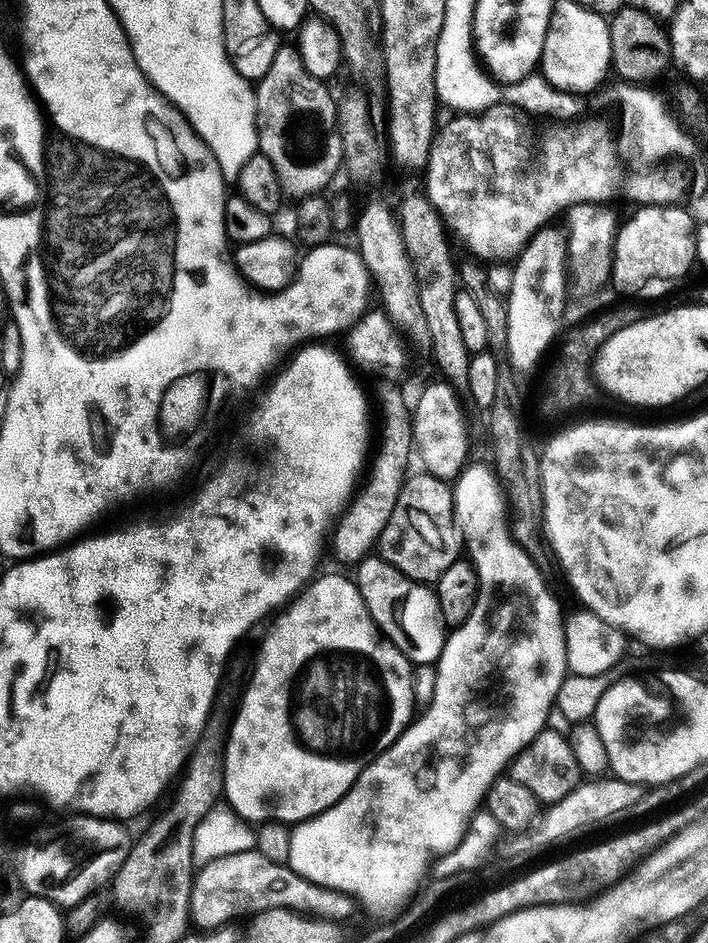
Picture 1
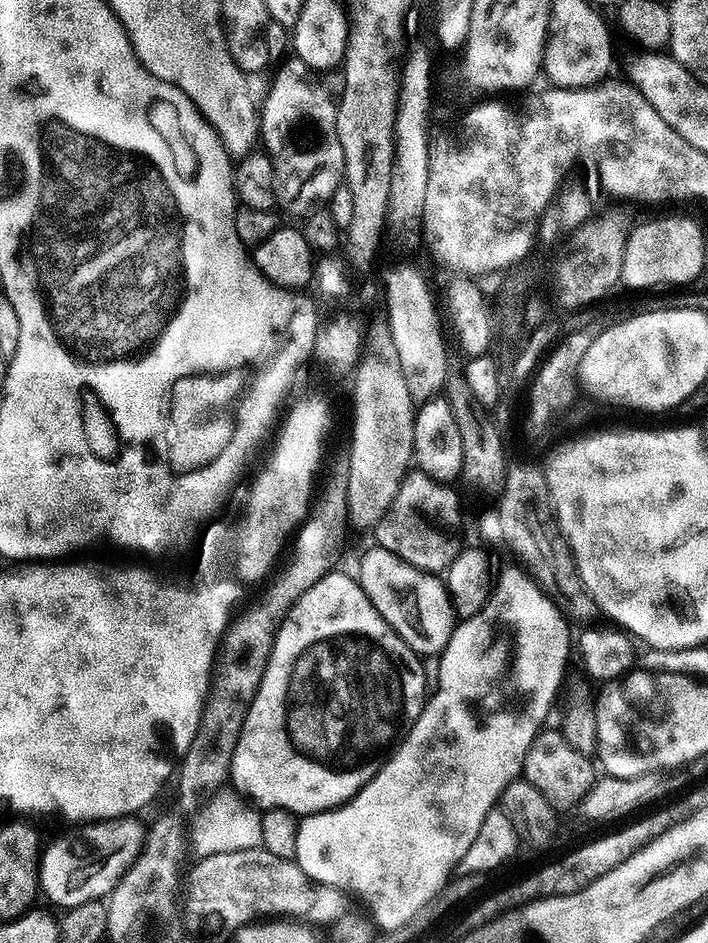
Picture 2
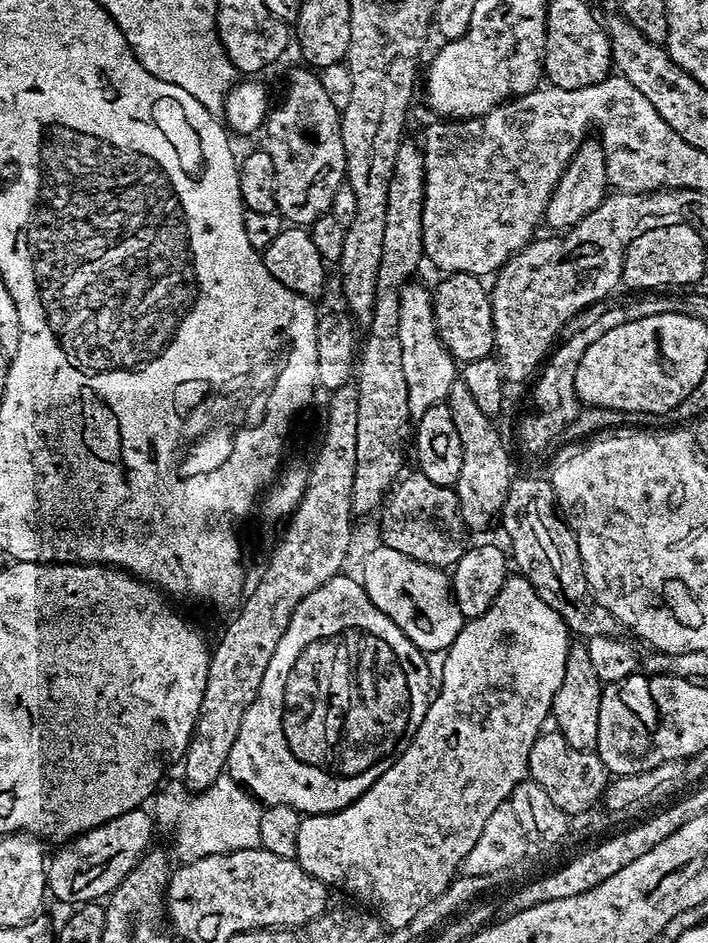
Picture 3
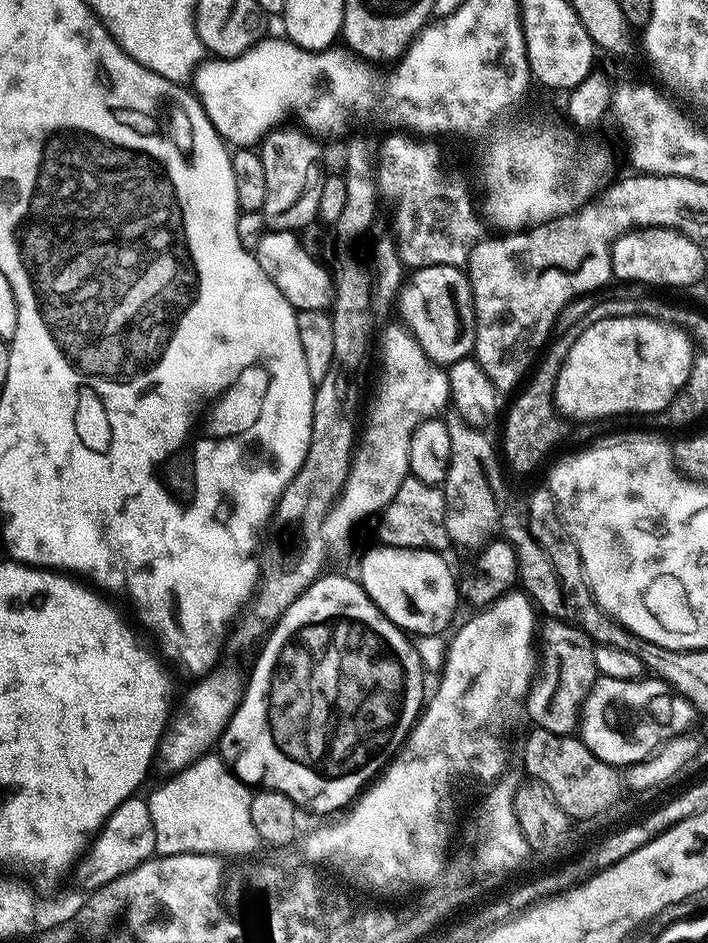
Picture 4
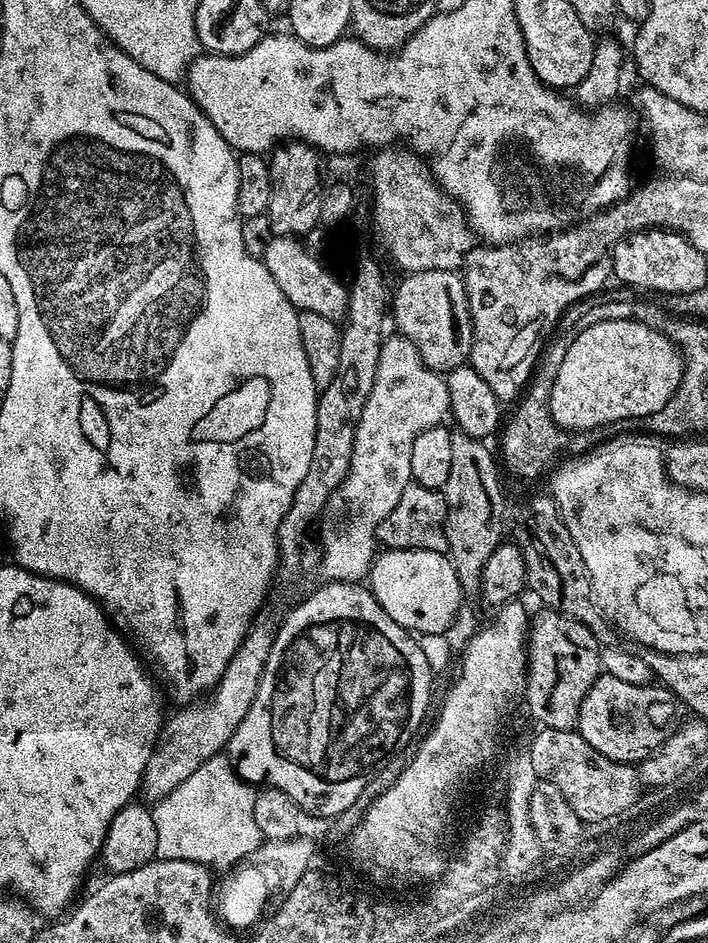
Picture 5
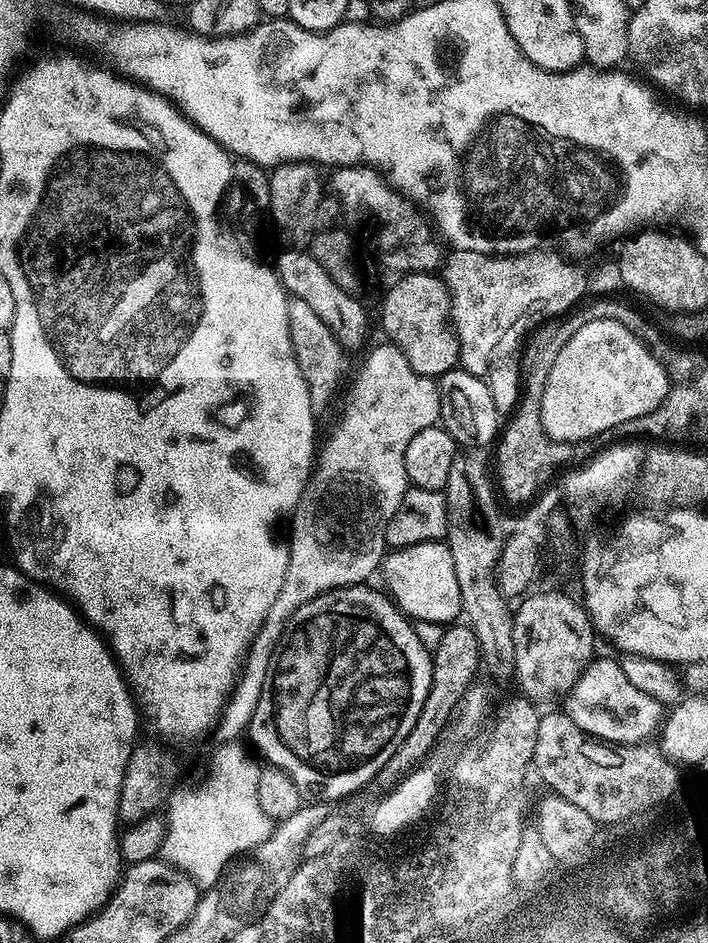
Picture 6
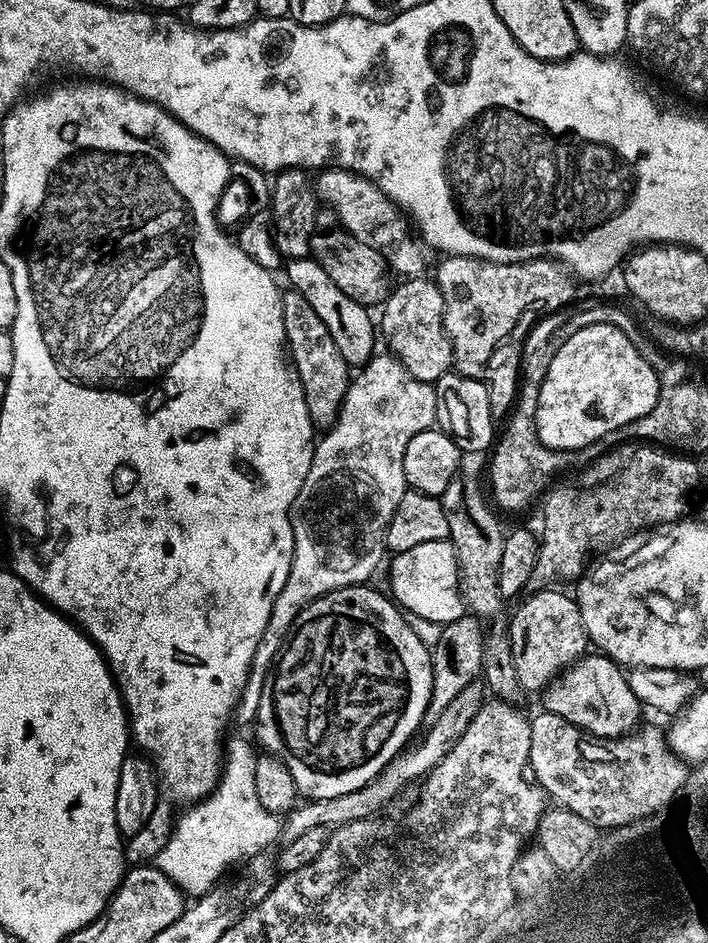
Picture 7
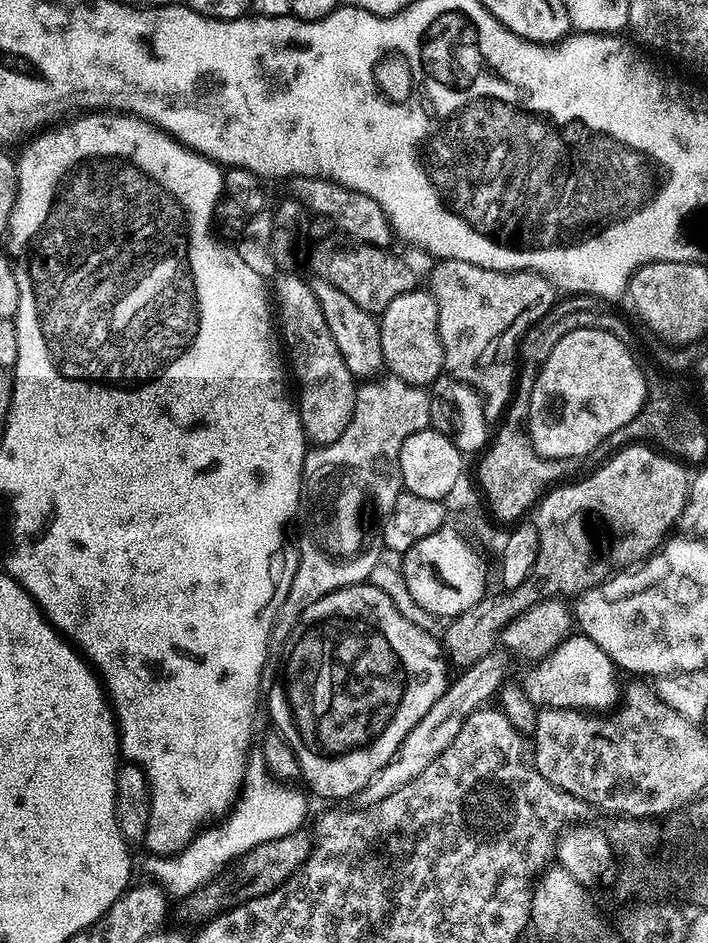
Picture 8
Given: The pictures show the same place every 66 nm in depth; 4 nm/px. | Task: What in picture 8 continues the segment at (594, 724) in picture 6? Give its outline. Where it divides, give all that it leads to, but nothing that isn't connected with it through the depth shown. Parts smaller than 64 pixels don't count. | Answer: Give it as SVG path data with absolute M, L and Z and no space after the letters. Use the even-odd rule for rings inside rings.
M575 634L576 636L572 636L569 640L560 643L557 643L555 650L549 656L545 656L543 660L539 661L535 666L529 667L532 668L528 672L528 677L523 677L522 683L528 692L528 697L530 698L530 702L534 702L537 706L537 709L541 708L578 708L581 712L586 712L589 714L604 714L607 708L609 710L615 709L617 707L618 701L622 696L622 684L619 684L616 681L616 675L618 675L618 669L615 664L613 664L612 659L607 656L607 654L600 649L598 645L588 636L583 634Z

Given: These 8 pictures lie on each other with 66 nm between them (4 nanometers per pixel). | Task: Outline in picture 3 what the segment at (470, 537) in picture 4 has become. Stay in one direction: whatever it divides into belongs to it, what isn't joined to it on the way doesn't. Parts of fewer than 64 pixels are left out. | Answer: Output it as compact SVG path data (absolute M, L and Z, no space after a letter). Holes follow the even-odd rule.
M463 382L452 385L446 403L450 418L454 420L454 430L458 432L458 442L462 444L462 468L454 485L456 509L460 512L460 522L465 529L484 528L492 519L499 517L504 510L508 490L512 486L512 460L508 448L495 428L493 417L482 414L478 402L466 390Z

